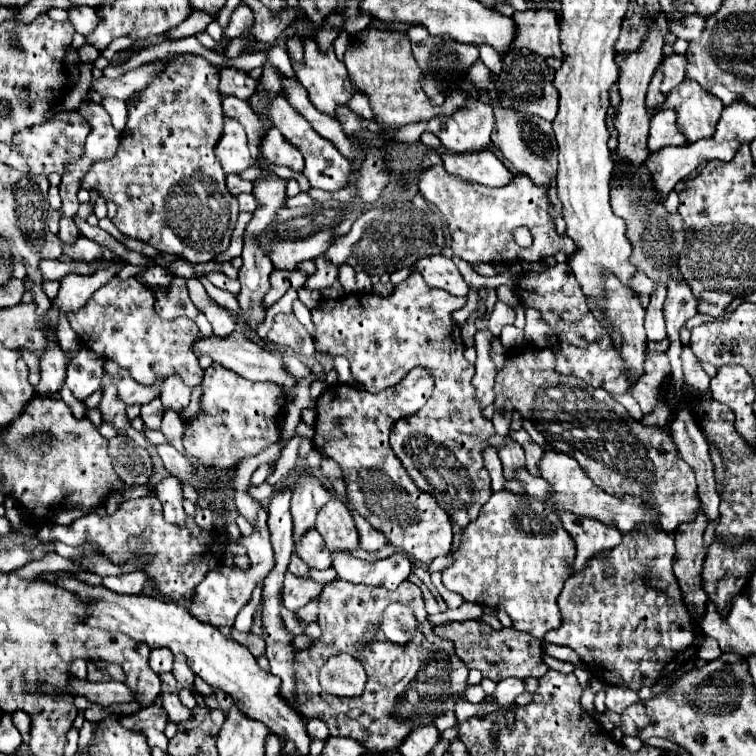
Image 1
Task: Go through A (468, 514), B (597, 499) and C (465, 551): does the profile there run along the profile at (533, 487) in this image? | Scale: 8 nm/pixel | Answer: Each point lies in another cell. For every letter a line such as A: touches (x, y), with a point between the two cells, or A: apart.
A: apart
B: touches (548, 489)
C: touches (540, 500)

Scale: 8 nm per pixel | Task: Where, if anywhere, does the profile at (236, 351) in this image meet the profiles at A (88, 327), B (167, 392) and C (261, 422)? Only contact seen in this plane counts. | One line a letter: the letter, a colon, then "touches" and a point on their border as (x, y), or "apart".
A: touches (193, 347)
B: apart
C: touches (250, 379)

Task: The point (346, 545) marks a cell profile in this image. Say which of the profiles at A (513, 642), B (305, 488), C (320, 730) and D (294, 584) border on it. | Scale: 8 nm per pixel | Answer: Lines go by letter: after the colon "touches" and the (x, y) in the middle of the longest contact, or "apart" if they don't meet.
A: apart
B: touches (319, 509)
C: apart
D: apart

